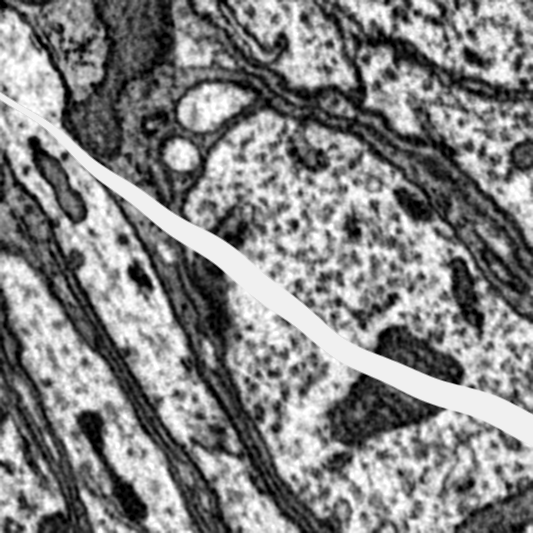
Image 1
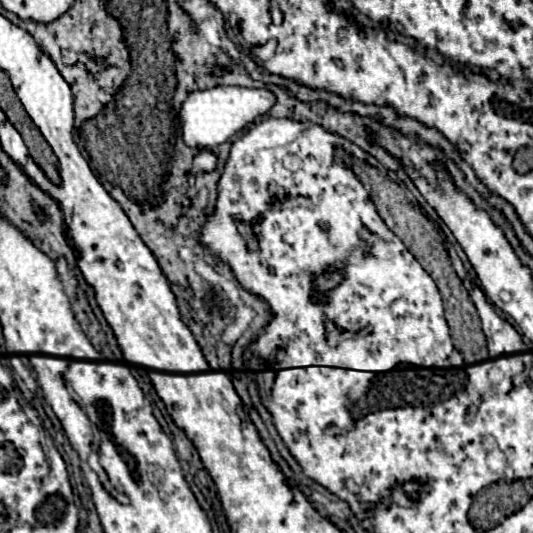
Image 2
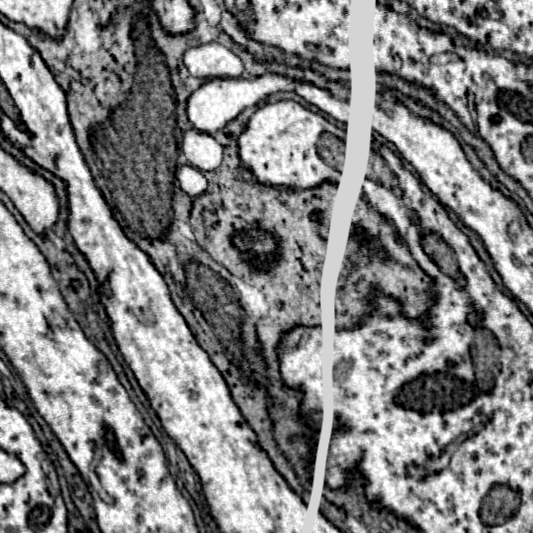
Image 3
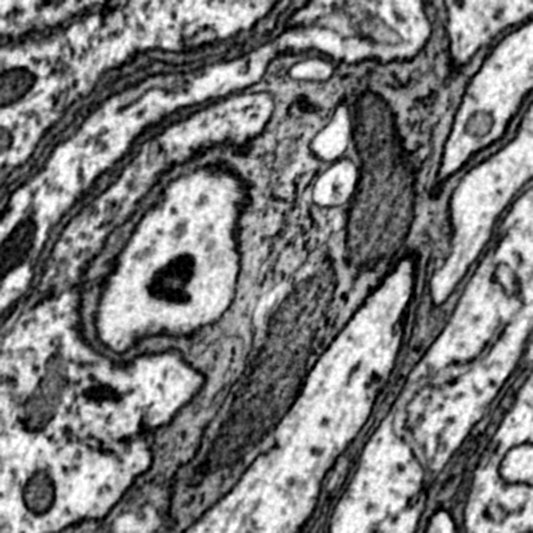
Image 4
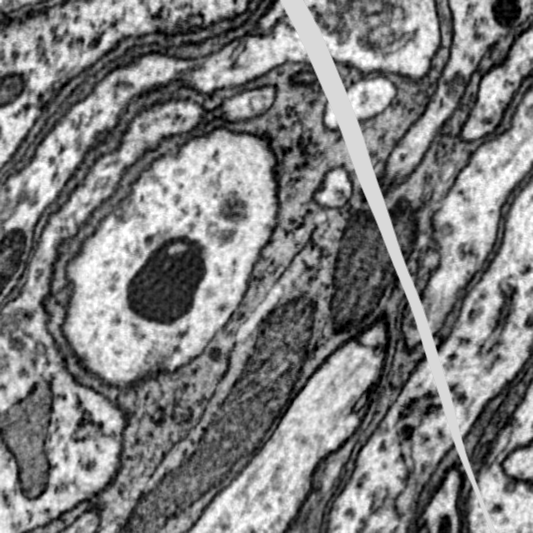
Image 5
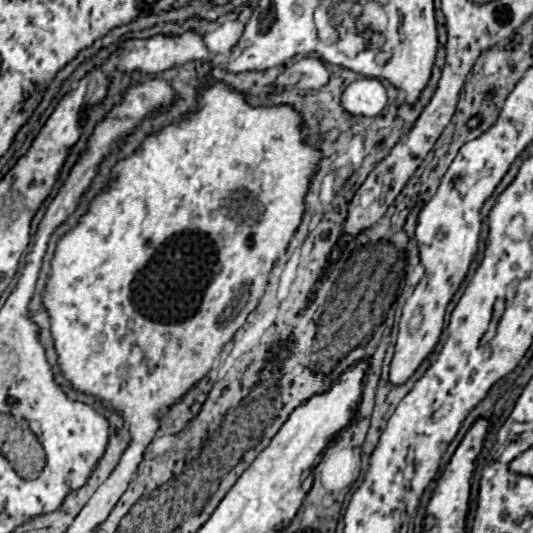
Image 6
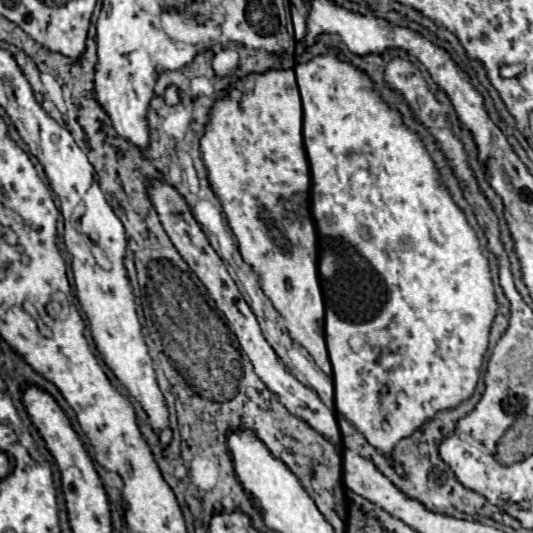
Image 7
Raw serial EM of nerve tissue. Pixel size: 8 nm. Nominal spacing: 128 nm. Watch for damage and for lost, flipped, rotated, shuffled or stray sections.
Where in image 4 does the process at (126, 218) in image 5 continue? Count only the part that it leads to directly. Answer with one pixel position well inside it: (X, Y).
(178, 272)

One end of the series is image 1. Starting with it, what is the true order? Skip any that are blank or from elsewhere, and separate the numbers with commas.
1, 2, 3, 4, 5, 6, 7

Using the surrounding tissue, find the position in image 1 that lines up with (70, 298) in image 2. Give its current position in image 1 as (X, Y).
(66, 295)

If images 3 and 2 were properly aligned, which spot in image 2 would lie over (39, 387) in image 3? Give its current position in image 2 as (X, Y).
(47, 376)

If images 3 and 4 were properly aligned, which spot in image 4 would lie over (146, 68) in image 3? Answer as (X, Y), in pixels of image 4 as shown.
(378, 69)

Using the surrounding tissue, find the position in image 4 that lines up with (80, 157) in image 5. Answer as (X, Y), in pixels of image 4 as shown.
(85, 155)

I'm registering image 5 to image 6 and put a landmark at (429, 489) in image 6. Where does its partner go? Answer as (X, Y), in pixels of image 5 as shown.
(425, 491)

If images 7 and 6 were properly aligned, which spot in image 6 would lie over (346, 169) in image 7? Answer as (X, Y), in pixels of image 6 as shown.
(174, 169)

